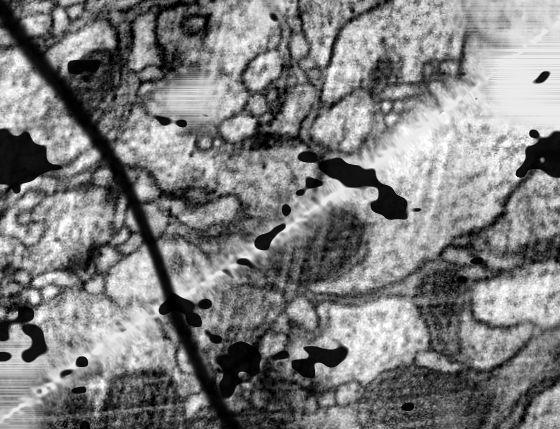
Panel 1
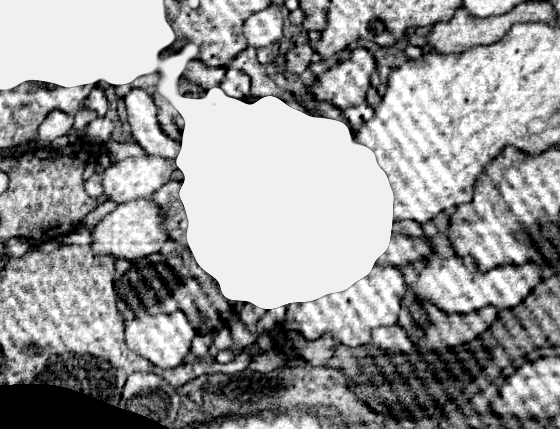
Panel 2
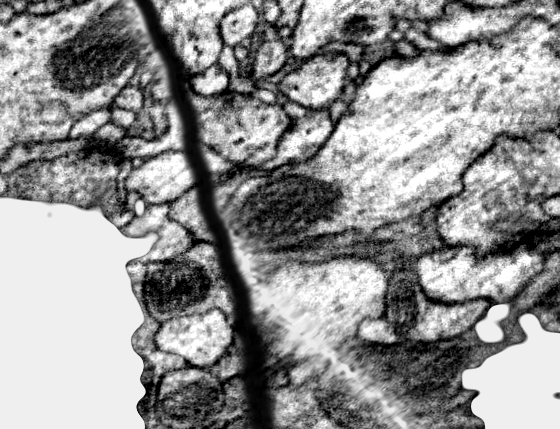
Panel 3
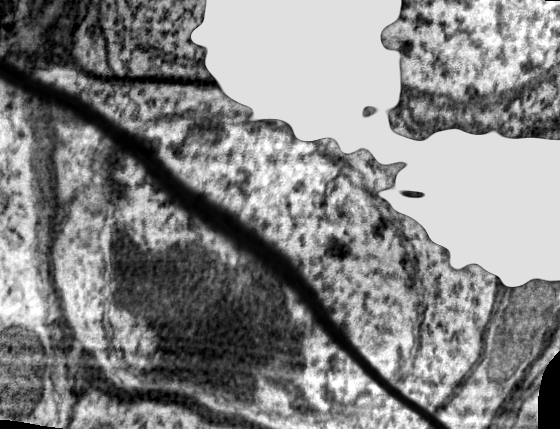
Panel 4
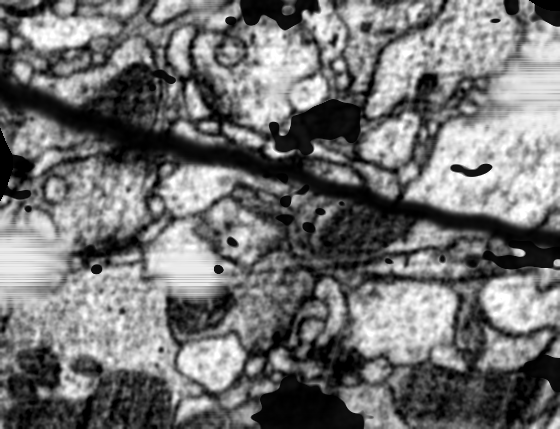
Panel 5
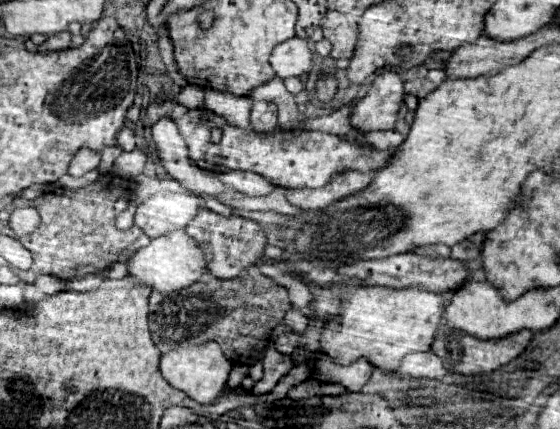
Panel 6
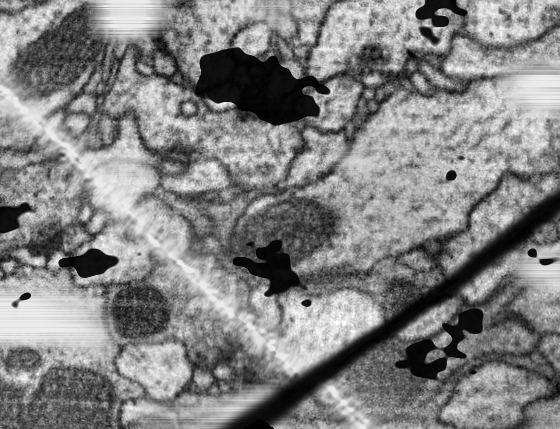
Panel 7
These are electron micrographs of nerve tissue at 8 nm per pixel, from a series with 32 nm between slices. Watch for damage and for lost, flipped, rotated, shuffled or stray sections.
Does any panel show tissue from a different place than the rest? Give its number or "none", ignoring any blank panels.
4

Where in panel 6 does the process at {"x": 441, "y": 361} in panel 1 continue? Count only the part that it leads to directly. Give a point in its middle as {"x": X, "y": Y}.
{"x": 426, "y": 364}

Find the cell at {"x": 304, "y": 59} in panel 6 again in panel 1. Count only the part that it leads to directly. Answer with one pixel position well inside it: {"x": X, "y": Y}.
{"x": 265, "y": 69}

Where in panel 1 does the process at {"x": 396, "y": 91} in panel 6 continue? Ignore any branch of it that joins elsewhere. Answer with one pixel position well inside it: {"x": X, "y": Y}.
{"x": 346, "y": 125}

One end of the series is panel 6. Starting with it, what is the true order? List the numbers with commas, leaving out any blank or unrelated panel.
6, 2, 5, 3, 7, 1

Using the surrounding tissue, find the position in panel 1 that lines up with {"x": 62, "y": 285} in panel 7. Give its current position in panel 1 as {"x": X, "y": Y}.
{"x": 103, "y": 304}

